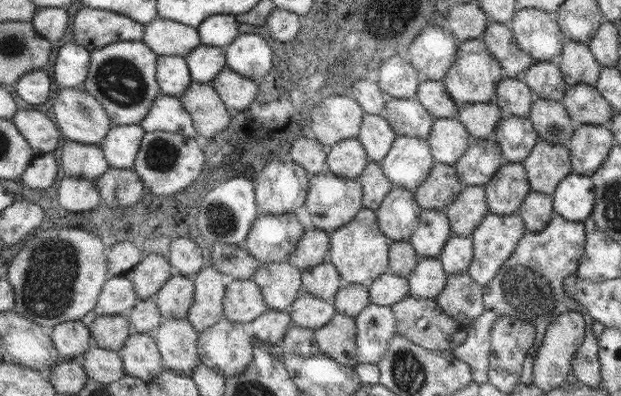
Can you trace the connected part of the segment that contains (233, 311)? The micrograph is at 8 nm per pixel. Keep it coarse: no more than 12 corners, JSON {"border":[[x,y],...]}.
{"border":[[233,280],[226,319],[252,322],[268,310],[261,287]]}

